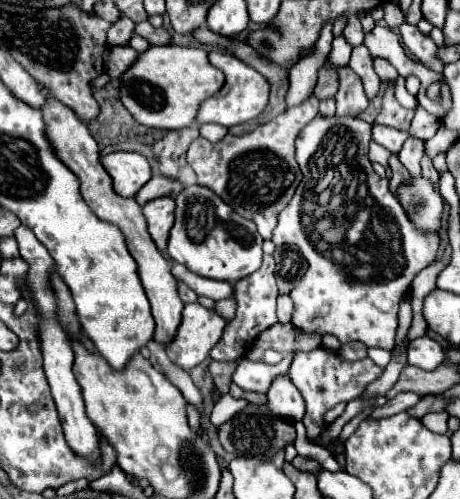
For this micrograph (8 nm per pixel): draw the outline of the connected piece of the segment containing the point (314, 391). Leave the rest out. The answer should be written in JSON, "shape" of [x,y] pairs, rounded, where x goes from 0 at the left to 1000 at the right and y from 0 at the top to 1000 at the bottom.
{"shape":[[[689,695],[672,707],[646,703],[633,723],[624,756],[641,768],[641,776],[654,784],[654,796],[663,800],[667,824],[663,824],[659,848],[667,856],[667,876],[685,880],[693,872],[693,864],[707,856],[707,848],[702,848],[707,824],[724,820],[741,804],[763,804],[763,800],[780,796],[793,784],[793,776],[802,768],[811,768],[828,747],[833,743],[807,719],[785,719],[785,723],[759,727],[759,723],[741,719],[737,707],[711,703],[702,695]]]}

